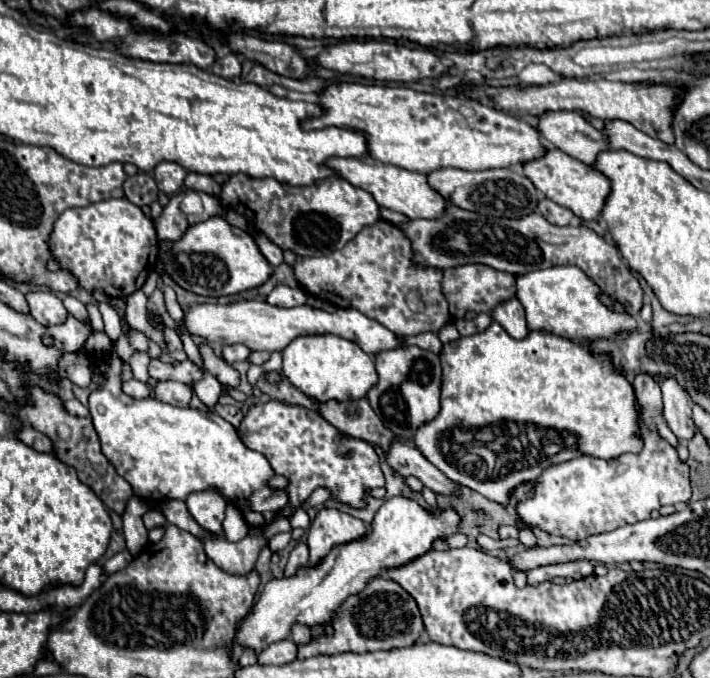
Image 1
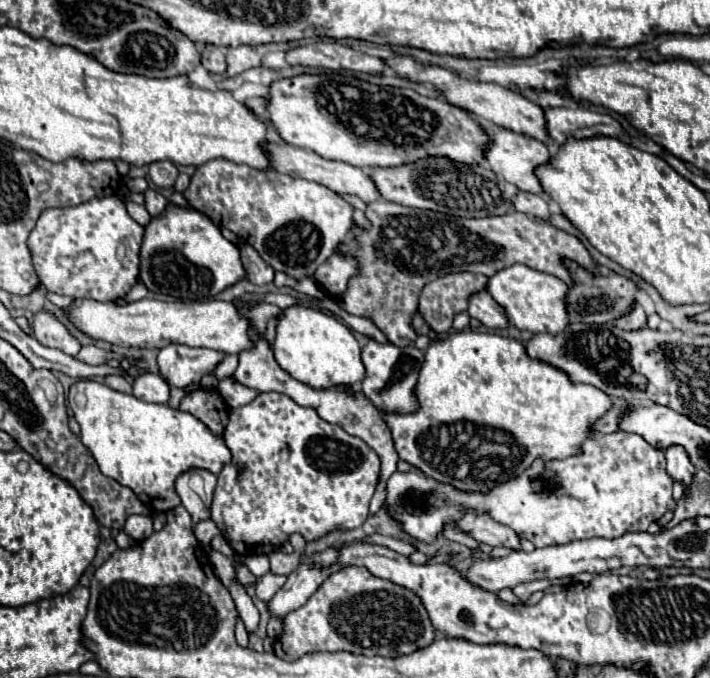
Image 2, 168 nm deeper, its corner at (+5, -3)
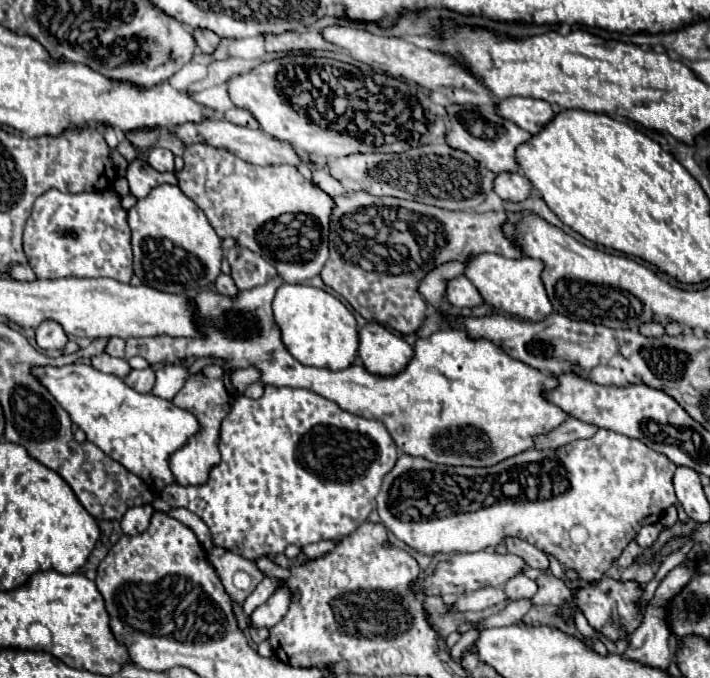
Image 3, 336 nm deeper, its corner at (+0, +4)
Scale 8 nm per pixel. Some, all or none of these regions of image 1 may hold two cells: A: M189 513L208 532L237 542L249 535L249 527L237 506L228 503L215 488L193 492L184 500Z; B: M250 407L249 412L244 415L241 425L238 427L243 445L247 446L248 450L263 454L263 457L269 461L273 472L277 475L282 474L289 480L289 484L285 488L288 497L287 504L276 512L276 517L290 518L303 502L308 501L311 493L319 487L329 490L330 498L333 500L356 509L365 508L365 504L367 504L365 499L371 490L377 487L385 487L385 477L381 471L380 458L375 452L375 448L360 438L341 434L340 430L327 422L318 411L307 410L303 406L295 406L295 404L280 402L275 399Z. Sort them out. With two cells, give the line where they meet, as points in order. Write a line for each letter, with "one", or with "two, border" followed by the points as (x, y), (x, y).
A: two, border (228, 503), (225, 506), (221, 524), (223, 535)
B: one

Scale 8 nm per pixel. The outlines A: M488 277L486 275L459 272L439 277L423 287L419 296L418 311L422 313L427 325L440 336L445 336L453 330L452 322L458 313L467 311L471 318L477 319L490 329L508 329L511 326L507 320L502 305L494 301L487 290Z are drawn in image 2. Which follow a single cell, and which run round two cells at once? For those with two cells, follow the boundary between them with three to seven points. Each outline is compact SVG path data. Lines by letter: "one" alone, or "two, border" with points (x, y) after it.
A: two, border (487, 290), (479, 290), (473, 293), (469, 297), (466, 306), (467, 310)

